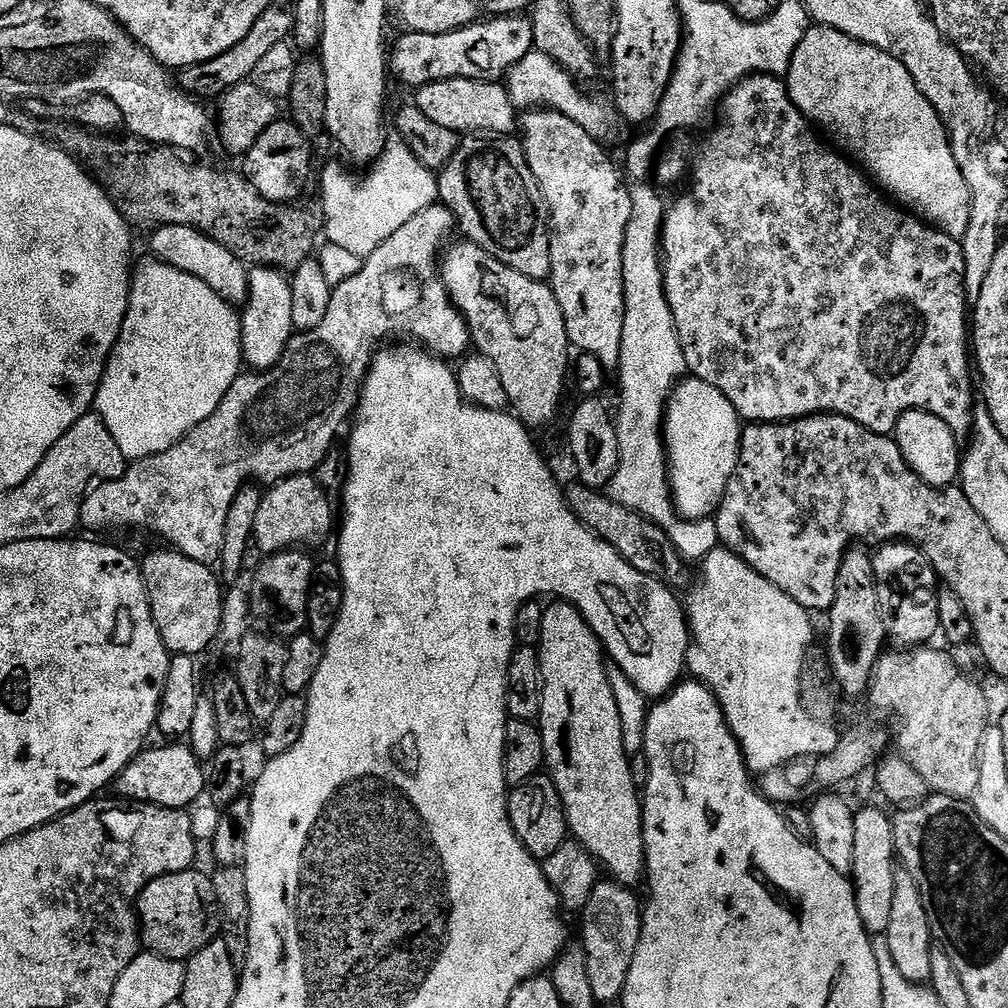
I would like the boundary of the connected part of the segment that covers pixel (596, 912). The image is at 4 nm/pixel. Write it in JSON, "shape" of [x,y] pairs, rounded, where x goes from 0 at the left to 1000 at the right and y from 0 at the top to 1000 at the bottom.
{"shape":[[[593,875],[583,886],[583,894],[577,906],[579,918],[575,921],[574,932],[579,938],[581,950],[581,960],[585,962],[585,978],[589,981],[589,990],[592,997],[611,996],[615,988],[619,985],[621,978],[621,966],[625,962],[625,954],[629,954],[629,942],[633,942],[635,934],[635,924],[637,923],[637,893],[630,889],[626,880],[610,875]]]}

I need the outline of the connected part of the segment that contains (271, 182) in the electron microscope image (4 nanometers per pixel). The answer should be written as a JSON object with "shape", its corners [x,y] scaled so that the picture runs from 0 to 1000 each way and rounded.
{"shape":[[[286,117],[275,118],[252,141],[252,145],[241,156],[241,174],[264,197],[277,202],[288,202],[297,199],[302,186],[310,179],[310,143],[303,128],[297,127]]]}

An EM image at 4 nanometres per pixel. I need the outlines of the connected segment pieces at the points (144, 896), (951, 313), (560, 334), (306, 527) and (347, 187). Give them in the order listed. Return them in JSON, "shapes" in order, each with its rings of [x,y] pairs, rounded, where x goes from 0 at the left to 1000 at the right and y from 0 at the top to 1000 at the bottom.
{"shapes":[[[[188,863],[167,865],[153,871],[140,883],[134,903],[142,939],[170,952],[186,954],[189,948],[196,946],[196,942],[200,942],[200,938],[216,932],[218,927],[218,900],[216,891],[212,891],[209,868]]],[[[742,75],[735,79],[729,87],[722,90],[721,95],[716,100],[714,111],[714,124],[706,131],[706,136],[695,145],[690,151],[690,156],[687,159],[687,191],[679,194],[671,203],[662,207],[659,215],[659,228],[655,231],[655,248],[657,251],[657,265],[659,267],[659,287],[661,288],[661,300],[665,300],[665,312],[669,312],[669,319],[673,327],[673,335],[677,339],[677,351],[681,355],[683,369],[689,376],[696,379],[704,379],[728,403],[728,407],[733,411],[735,418],[748,421],[768,421],[771,419],[781,419],[783,417],[793,417],[799,413],[809,413],[811,411],[828,411],[838,413],[855,423],[859,423],[865,429],[870,429],[872,433],[879,433],[889,428],[891,415],[903,407],[915,407],[935,415],[938,423],[950,435],[960,435],[964,432],[964,410],[969,404],[970,397],[964,394],[964,381],[966,385],[966,369],[962,364],[962,299],[956,287],[956,273],[958,272],[958,260],[954,256],[954,244],[952,239],[939,234],[938,230],[932,230],[924,222],[913,217],[912,214],[904,209],[894,209],[892,205],[886,204],[870,188],[866,180],[844,158],[838,157],[832,150],[824,151],[815,140],[813,139],[811,128],[807,126],[803,119],[794,110],[789,101],[784,97],[782,84],[773,75]]],[[[455,241],[439,251],[437,275],[464,320],[471,348],[485,353],[494,363],[512,416],[525,427],[544,425],[556,409],[560,380],[565,377],[565,342],[558,304],[554,304],[554,296],[541,279],[514,272],[473,242]]],[[[307,470],[304,472],[289,472],[288,474],[284,474],[283,476],[275,476],[273,480],[269,481],[262,488],[262,493],[260,494],[260,502],[256,506],[256,514],[252,514],[252,539],[256,541],[259,546],[261,546],[264,550],[269,550],[272,548],[284,548],[287,546],[297,545],[299,542],[306,542],[302,540],[317,540],[321,535],[324,534],[325,531],[330,531],[331,528],[331,520],[329,524],[329,500],[325,497],[325,492],[321,489],[321,484],[319,481],[313,477],[314,473],[313,471]]],[[[396,137],[382,142],[381,152],[364,171],[362,179],[353,180],[337,167],[325,167],[317,179],[317,188],[321,192],[320,229],[323,234],[325,230],[325,238],[331,245],[356,256],[371,252],[387,232],[399,228],[411,212],[419,212],[419,208],[434,201],[437,193],[434,172],[419,165],[419,161],[411,157],[407,147]]]]}

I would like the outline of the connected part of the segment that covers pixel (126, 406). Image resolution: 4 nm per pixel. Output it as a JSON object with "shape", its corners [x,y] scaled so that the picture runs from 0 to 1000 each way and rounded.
{"shape":[[[146,257],[140,262],[138,259],[134,263],[131,272],[131,287],[127,293],[127,311],[121,319],[119,334],[113,343],[111,353],[107,356],[93,402],[94,412],[99,413],[101,419],[105,419],[105,427],[109,427],[109,431],[113,431],[113,438],[117,438],[117,446],[121,446],[121,450],[129,458],[144,456],[153,450],[161,450],[165,446],[169,446],[169,442],[173,442],[182,433],[188,431],[188,427],[192,427],[192,423],[204,419],[204,415],[208,415],[208,411],[212,411],[212,407],[216,407],[220,395],[224,395],[224,387],[228,387],[234,374],[239,372],[242,355],[240,327],[238,326],[239,311],[231,303],[225,302],[219,294],[212,292],[212,288],[208,288],[208,284],[204,284],[204,280],[200,280],[200,276],[192,276],[192,272],[185,272],[173,264],[162,262],[160,258]]]}

